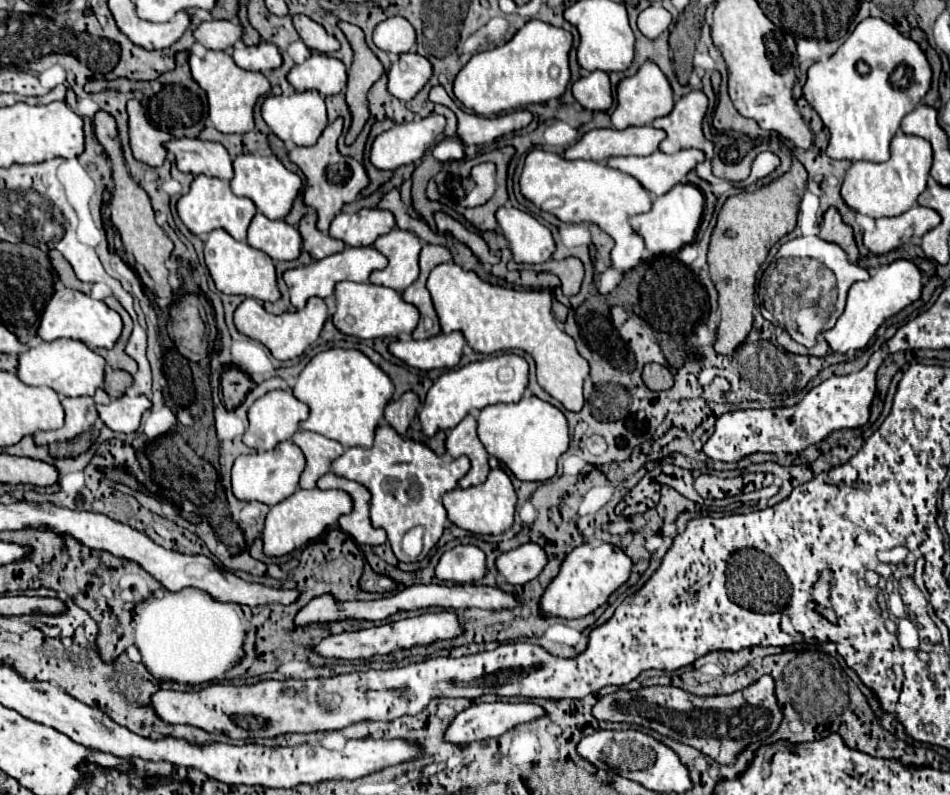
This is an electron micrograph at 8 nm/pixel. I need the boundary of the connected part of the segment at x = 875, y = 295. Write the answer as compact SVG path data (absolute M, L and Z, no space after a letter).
M905 259L879 267L877 273L867 281L853 283L847 295L845 311L837 319L835 327L823 333L829 347L839 353L847 353L849 349L863 349L887 317L903 311L907 305L911 305L913 301L921 297L919 295L921 287L923 287L921 271L911 261L905 261Z

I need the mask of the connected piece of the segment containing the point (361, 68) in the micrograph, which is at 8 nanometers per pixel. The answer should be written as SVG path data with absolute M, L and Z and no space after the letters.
M339 21L339 29L345 33L355 53L353 63L349 67L349 81L347 81L347 105L353 113L353 123L345 141L347 145L351 145L371 115L367 93L369 93L369 87L383 75L383 65L377 59L377 55L367 47L365 35L357 25Z

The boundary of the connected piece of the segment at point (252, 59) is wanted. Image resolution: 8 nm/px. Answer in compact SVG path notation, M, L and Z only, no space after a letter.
M261 41L259 45L253 45L253 47L235 49L233 51L233 61L241 69L265 73L265 71L281 67L281 53L277 51L277 47Z

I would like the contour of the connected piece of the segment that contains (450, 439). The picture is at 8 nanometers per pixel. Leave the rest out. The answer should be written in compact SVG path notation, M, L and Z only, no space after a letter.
M467 415L457 427L453 427L445 439L447 453L451 457L461 457L467 455L471 459L471 469L463 479L459 479L459 487L473 487L481 485L487 479L489 473L489 463L487 463L487 451L483 443L477 437L477 423L473 415Z

